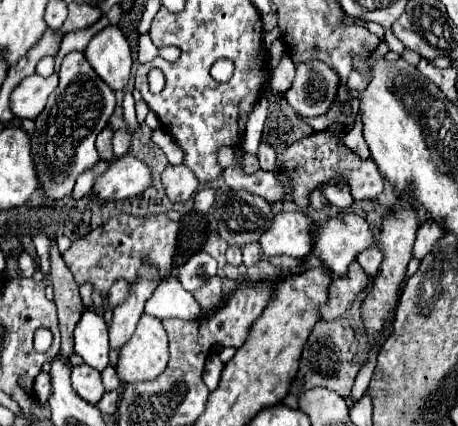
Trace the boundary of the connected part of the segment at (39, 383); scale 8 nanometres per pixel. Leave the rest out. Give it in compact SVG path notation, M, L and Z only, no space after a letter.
M40 373L34 381L34 391L36 391L36 397L40 401L46 401L50 397L50 375L48 373Z

